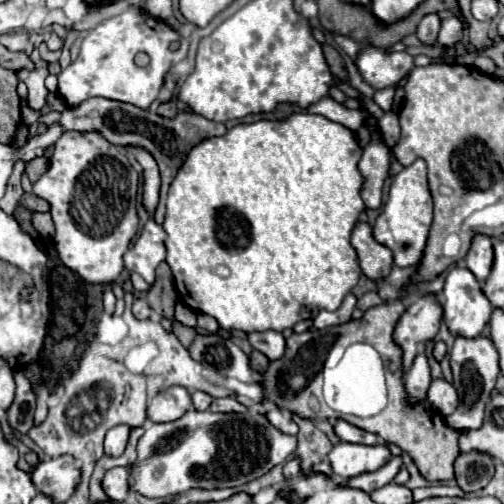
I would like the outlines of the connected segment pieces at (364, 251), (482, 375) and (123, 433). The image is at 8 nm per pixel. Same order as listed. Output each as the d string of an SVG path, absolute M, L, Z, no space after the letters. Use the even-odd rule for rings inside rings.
M359 222L353 228L351 244L357 250L361 270L363 270L363 274L367 278L379 280L379 278L387 278L389 276L389 272L393 268L393 254L391 254L389 248L381 246L373 238L371 226L367 222Z
M455 338L455 346L451 350L451 370L453 370L453 386L459 394L459 408L447 416L447 424L463 430L477 430L483 426L485 406L491 400L491 392L495 388L495 380L499 376L499 354L489 338Z
M127 424L111 428L107 432L107 436L105 436L105 454L109 454L109 456L121 456L123 450L125 450L125 446L127 446L129 432L131 432L131 426L127 426Z

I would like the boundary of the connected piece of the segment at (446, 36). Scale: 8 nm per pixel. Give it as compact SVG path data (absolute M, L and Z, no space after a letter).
M455 16L445 18L441 22L441 32L439 32L437 42L441 46L453 46L453 44L461 42L461 38L463 38L463 26L461 26L461 22Z

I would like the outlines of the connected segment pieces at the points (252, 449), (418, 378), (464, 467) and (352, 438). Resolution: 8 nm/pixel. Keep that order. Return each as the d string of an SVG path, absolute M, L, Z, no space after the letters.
M189 410L175 422L145 426L145 434L137 444L137 460L131 470L131 492L141 492L149 498L165 498L171 494L181 494L189 488L229 488L251 482L267 474L273 466L283 464L295 454L295 436L279 432L261 414L213 414Z
M419 354L415 358L411 370L405 374L405 390L411 398L421 400L421 398L425 398L429 382L431 382L431 372L429 372L427 358L423 354Z
M461 452L455 460L455 476L457 484L465 492L477 492L485 488L495 474L495 460L485 452Z
M345 420L335 422L335 434L343 442L355 442L355 444L377 444L379 442L379 436L375 436L371 432L363 432L361 428L357 428Z

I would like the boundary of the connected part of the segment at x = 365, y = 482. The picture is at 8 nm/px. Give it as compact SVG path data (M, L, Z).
M393 456L383 468L375 470L375 472L365 472L365 474L359 474L355 478L347 478L347 480L339 480L341 486L347 486L347 488L357 488L357 490L363 490L363 492L373 492L385 484L389 484L395 474L399 472L403 460L399 456Z

